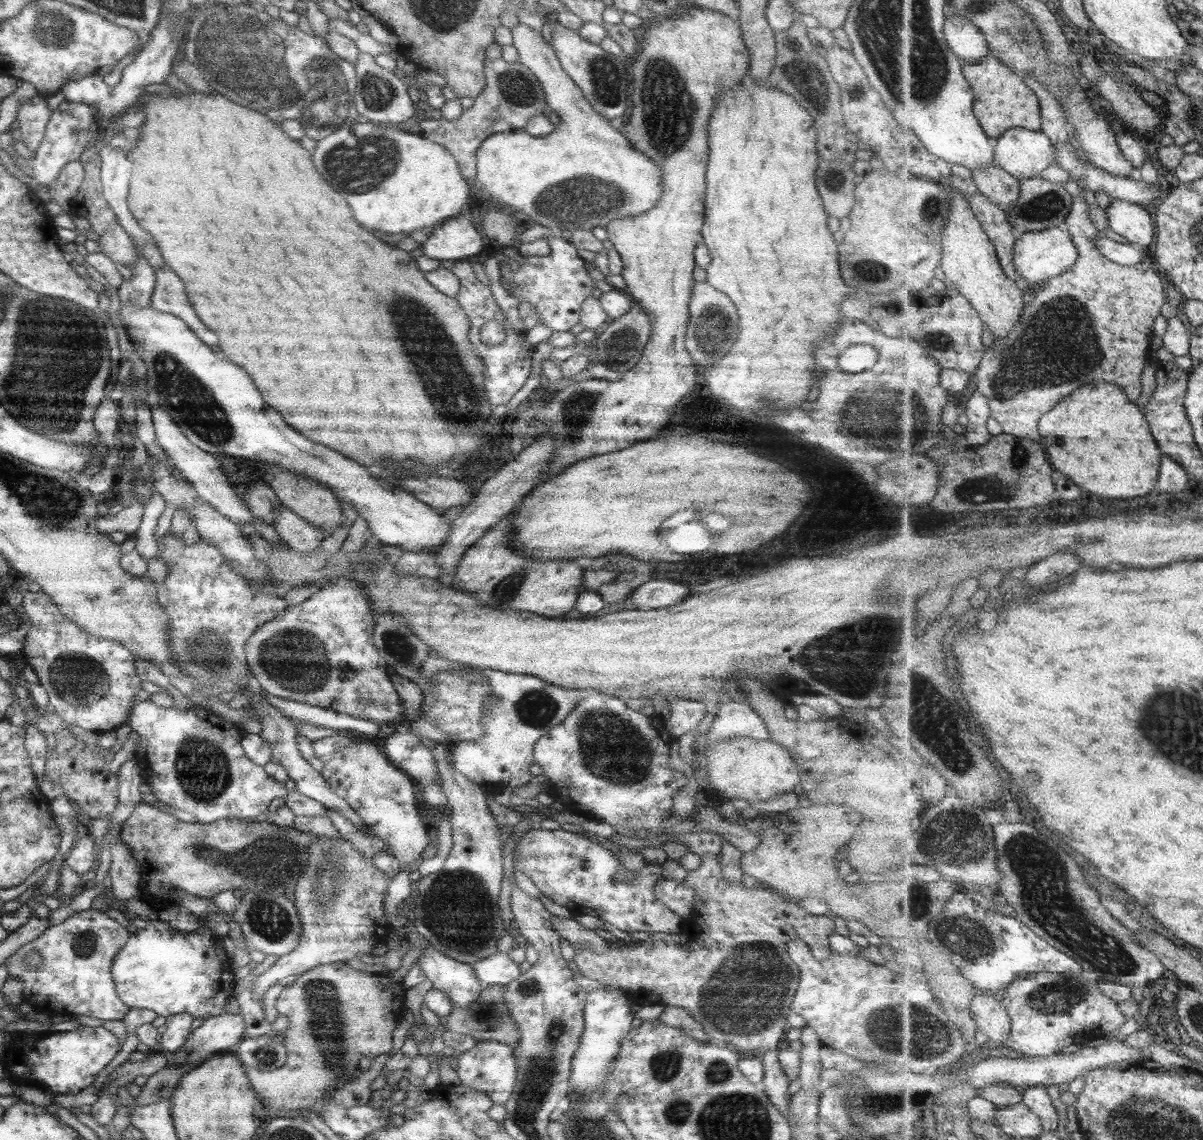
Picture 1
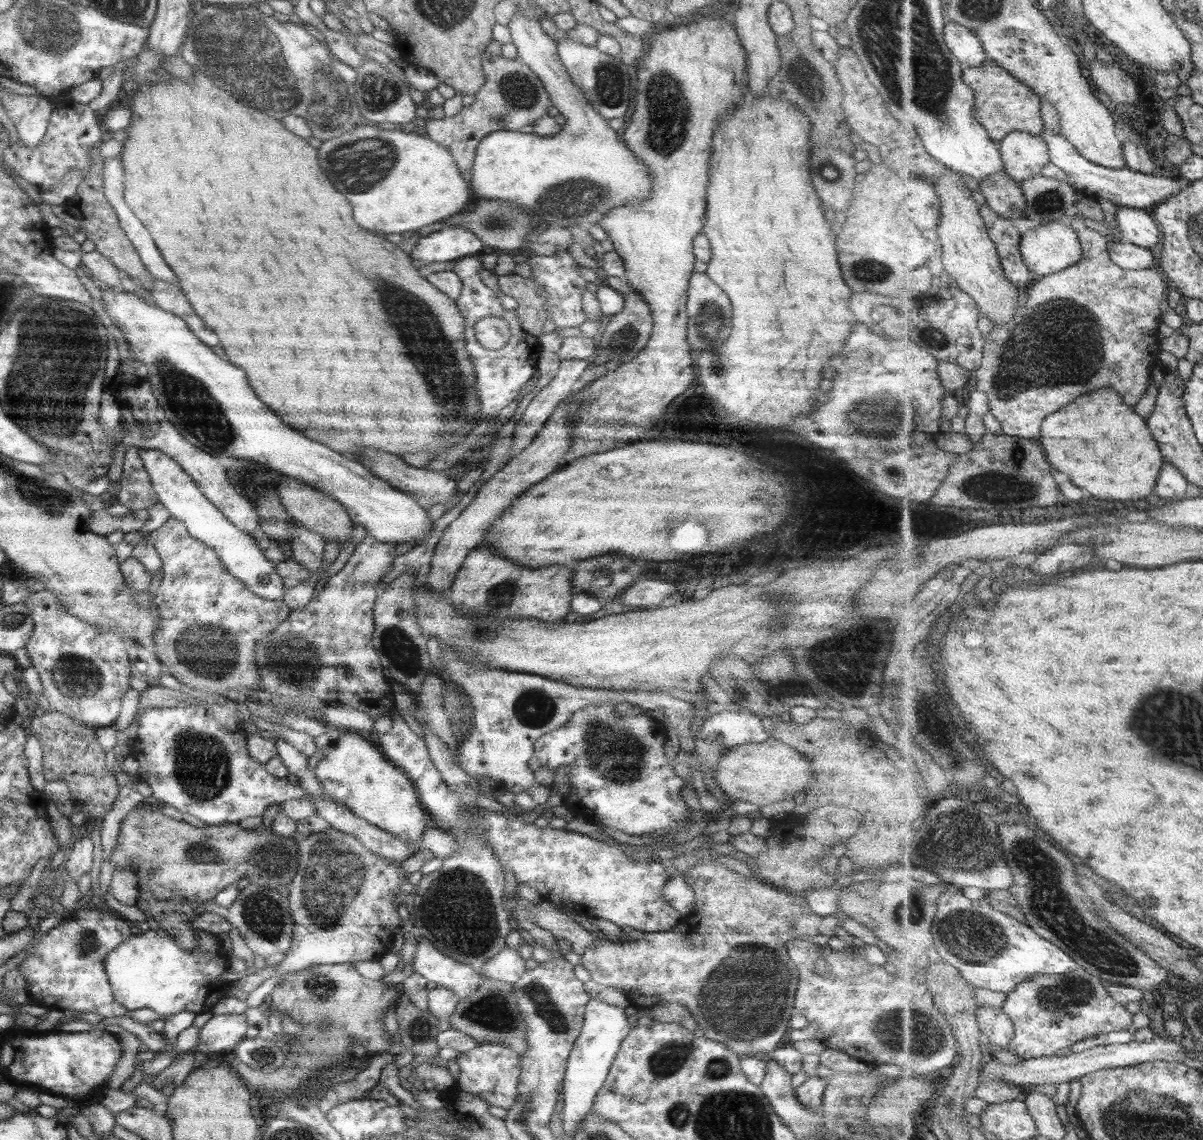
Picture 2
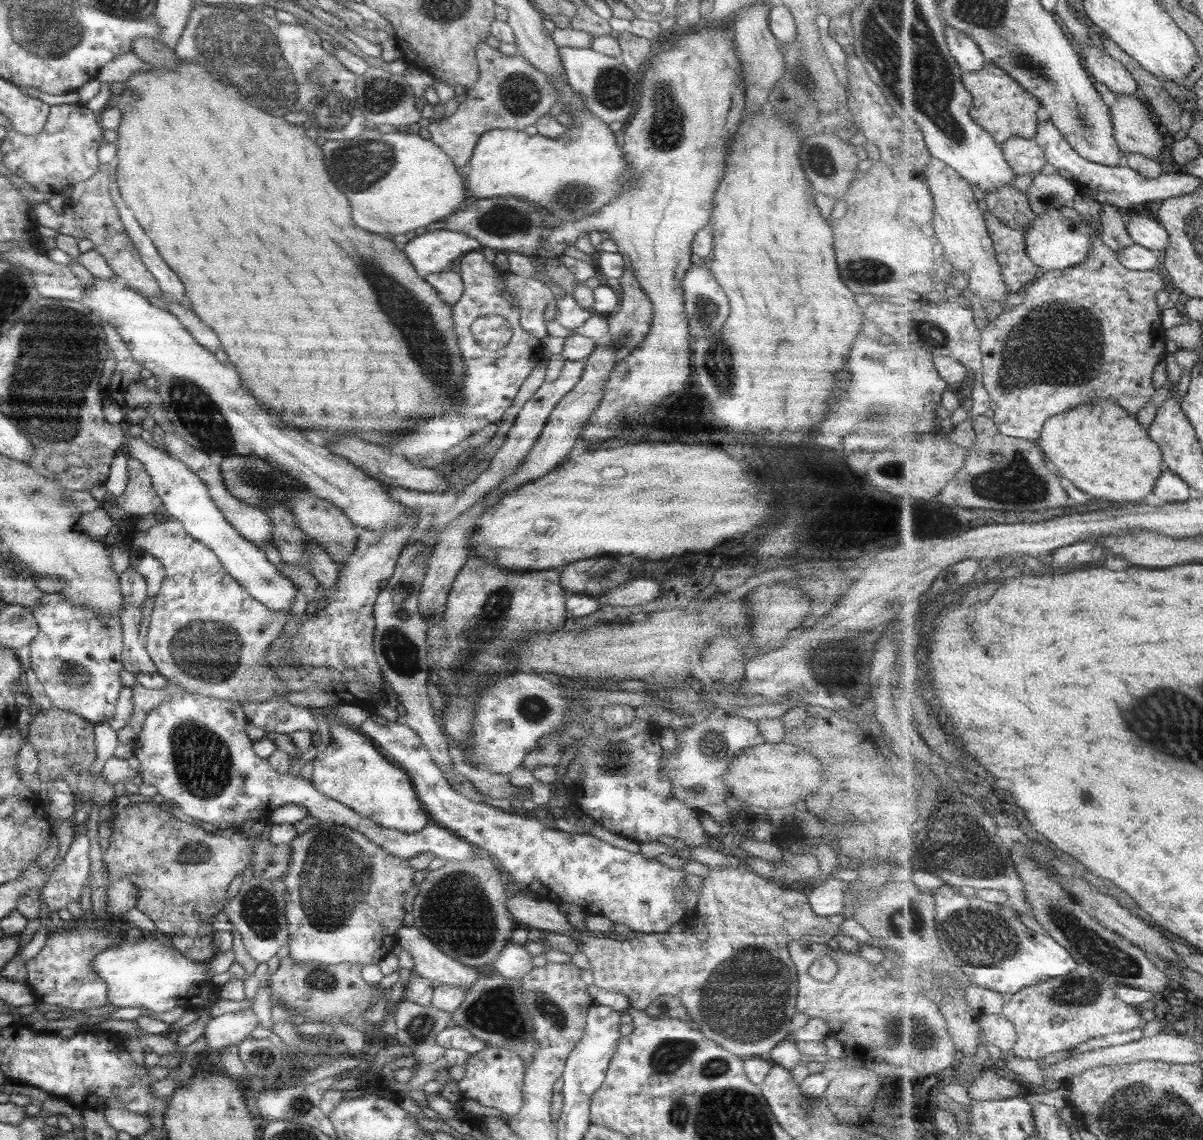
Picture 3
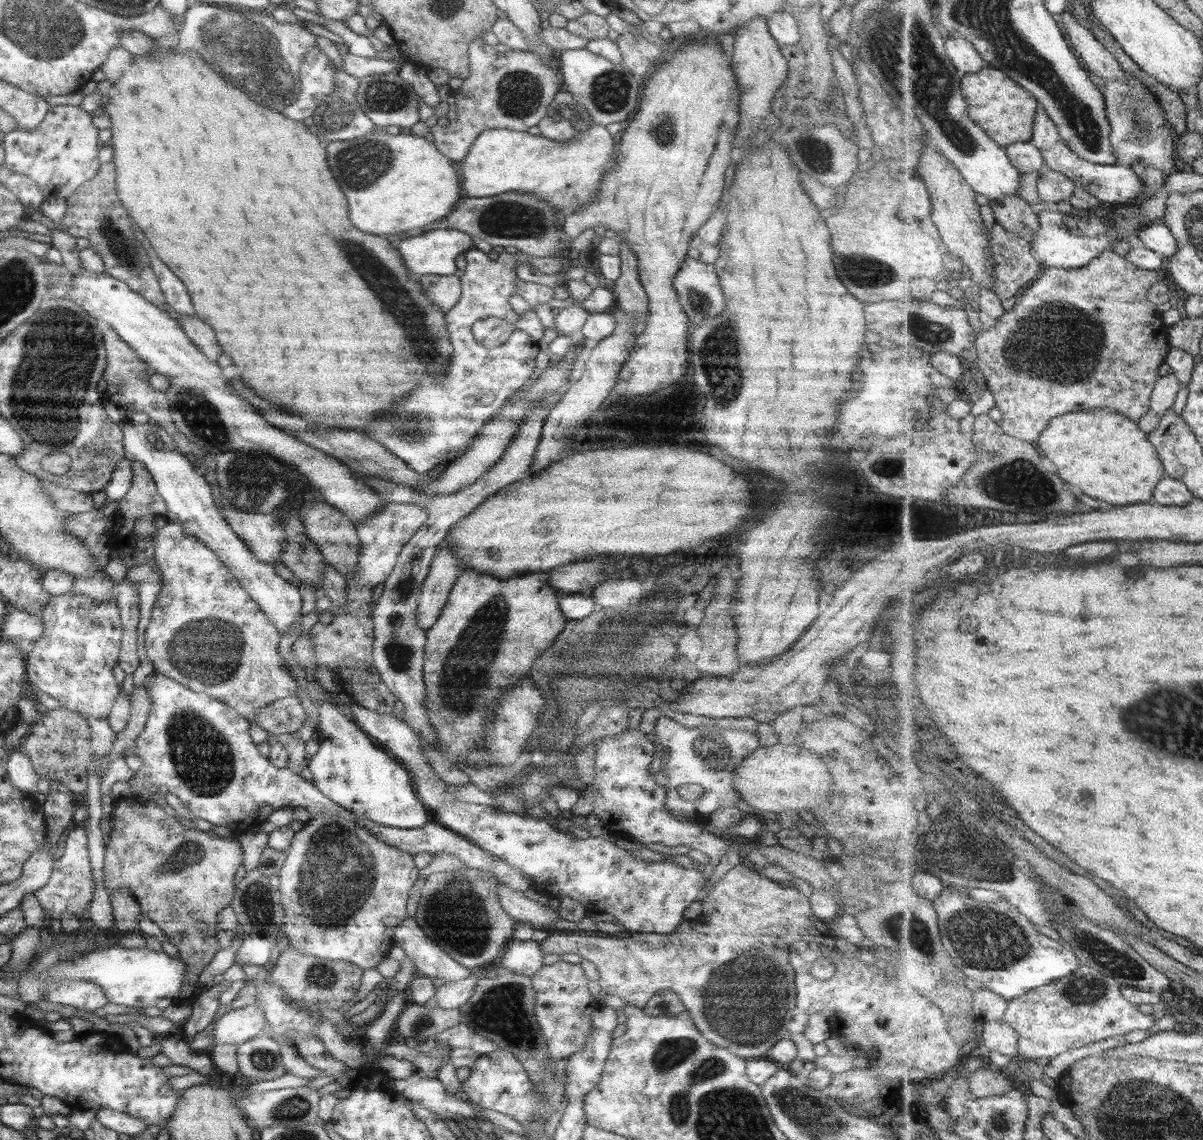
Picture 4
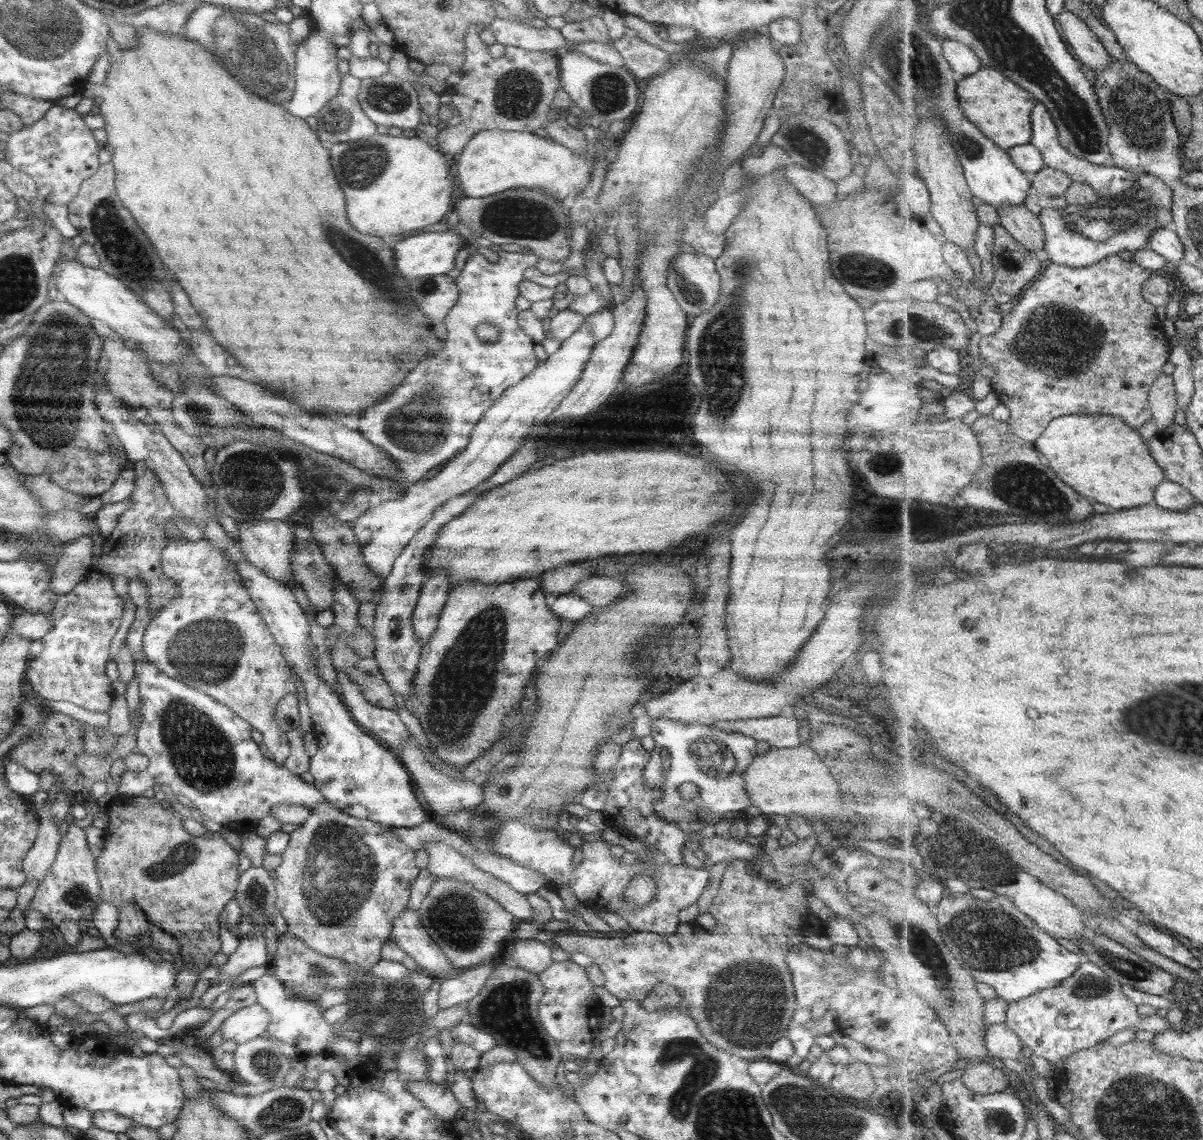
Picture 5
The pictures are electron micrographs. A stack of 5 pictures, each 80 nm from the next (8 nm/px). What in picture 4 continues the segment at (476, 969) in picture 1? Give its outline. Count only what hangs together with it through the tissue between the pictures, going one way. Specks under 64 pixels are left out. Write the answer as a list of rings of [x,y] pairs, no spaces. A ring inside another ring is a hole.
[[[510,939],[506,941],[503,949],[503,956],[499,964],[503,970],[530,977],[543,966],[541,959],[545,954],[542,954],[535,941]]]

